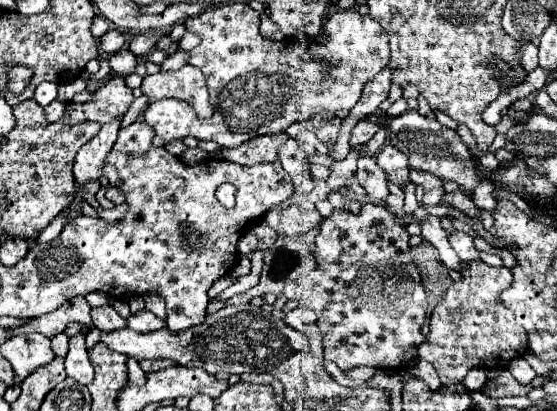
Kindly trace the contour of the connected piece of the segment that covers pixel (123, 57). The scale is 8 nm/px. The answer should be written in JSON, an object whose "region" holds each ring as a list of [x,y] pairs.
{"region":[[[124,49],[124,51],[118,51],[116,55],[112,55],[112,57],[108,59],[108,63],[110,63],[114,75],[128,77],[128,75],[134,73],[134,69],[136,69],[136,65],[138,65],[138,59],[136,59],[130,51]]]}

